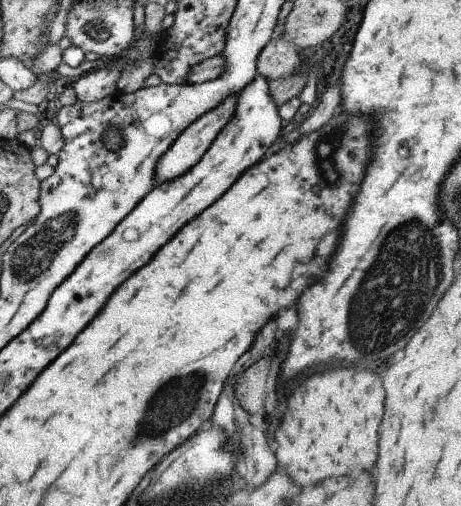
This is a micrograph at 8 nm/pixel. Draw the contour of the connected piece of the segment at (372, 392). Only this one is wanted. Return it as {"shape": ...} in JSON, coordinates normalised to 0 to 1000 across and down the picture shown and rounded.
{"shape":[[[716,725],[711,733],[659,745],[659,757],[651,757],[625,785],[612,832],[594,852],[592,870],[603,879],[594,895],[599,927],[612,927],[651,962],[672,962],[716,939],[751,939],[768,919],[781,919],[781,927],[803,927],[820,891],[816,852],[829,828],[829,792],[833,769],[824,745],[790,725]]]}

